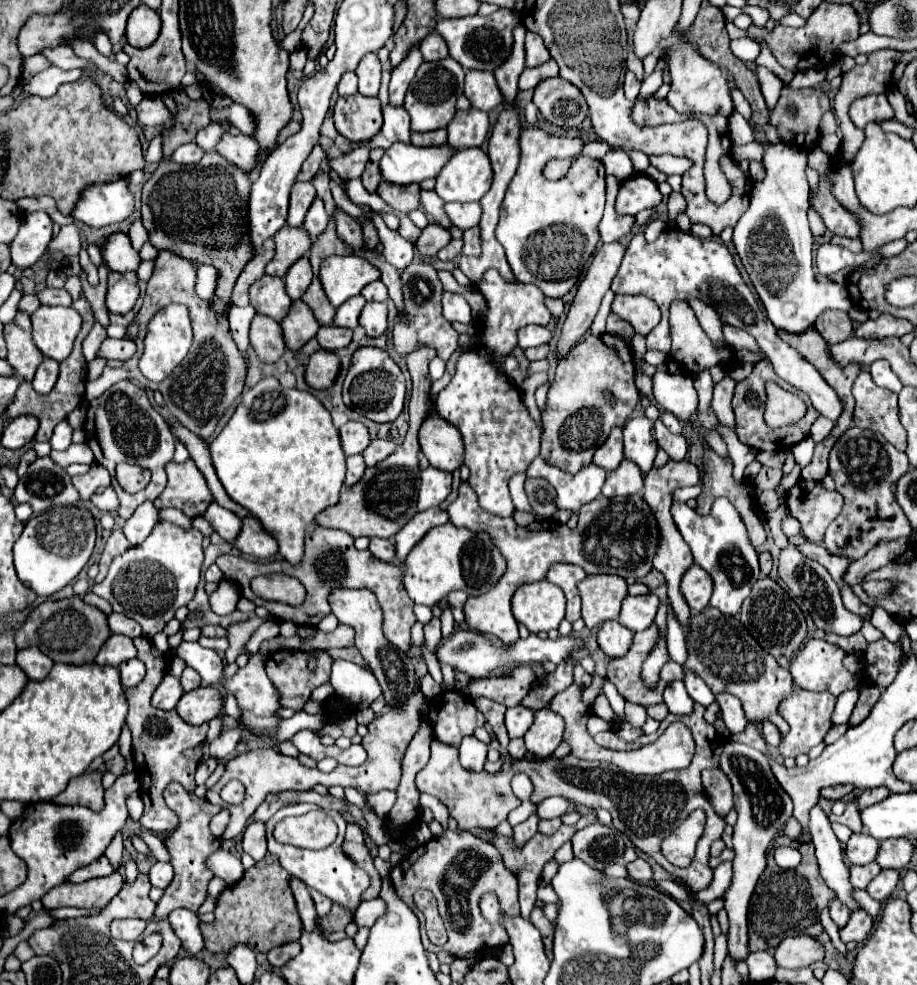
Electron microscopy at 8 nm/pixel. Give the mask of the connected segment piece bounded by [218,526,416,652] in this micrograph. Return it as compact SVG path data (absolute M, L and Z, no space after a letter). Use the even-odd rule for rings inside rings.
M316 528L314 534L310 538L306 538L306 554L304 560L298 566L292 566L288 562L268 562L268 564L258 564L258 562L250 562L244 560L240 556L218 556L218 568L222 570L226 580L232 580L238 584L240 594L254 602L256 606L264 606L272 616L280 618L280 620L292 620L296 626L318 626L318 622L322 620L322 616L326 616L330 612L328 606L328 594L330 590L336 588L336 582L342 588L368 588L376 594L382 610L384 610L384 632L386 638L400 648L402 652L410 650L410 628L416 622L416 616L412 612L414 602L406 596L406 588L402 588L402 568L396 564L388 564L382 562L378 558L374 558L368 550L360 552L354 548L354 538L350 534L344 534L342 530L328 530L328 528ZM274 572L284 572L288 576L298 578L304 588L306 588L306 600L300 608L292 608L290 604L282 604L282 602L266 602L258 596L254 596L254 592L250 590L250 580L262 574L274 574Z

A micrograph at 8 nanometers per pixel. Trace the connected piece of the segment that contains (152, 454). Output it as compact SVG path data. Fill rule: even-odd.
M118 382L110 390L106 390L98 400L92 400L88 406L86 414L86 424L84 424L88 444L96 442L98 448L92 448L94 458L98 464L108 468L110 474L114 474L116 464L128 462L128 464L138 464L142 468L148 468L152 472L152 482L138 494L128 494L122 488L114 488L120 500L118 506L118 516L120 518L130 518L134 510L142 502L154 502L156 496L162 494L166 488L166 472L164 464L168 464L174 456L176 440L166 424L166 420L160 416L160 412L150 404L148 396L136 386L134 382ZM142 394L142 396L138 396Z

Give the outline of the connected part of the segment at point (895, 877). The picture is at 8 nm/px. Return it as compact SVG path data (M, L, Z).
M882 870L882 872L868 884L866 892L868 892L874 900L882 902L882 900L890 898L890 894L892 894L892 890L896 888L898 880L900 880L898 870Z

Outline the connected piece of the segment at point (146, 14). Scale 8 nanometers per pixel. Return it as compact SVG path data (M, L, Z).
M140 4L130 12L128 22L126 22L126 38L130 46L136 48L146 48L154 44L160 32L160 16L156 10Z

